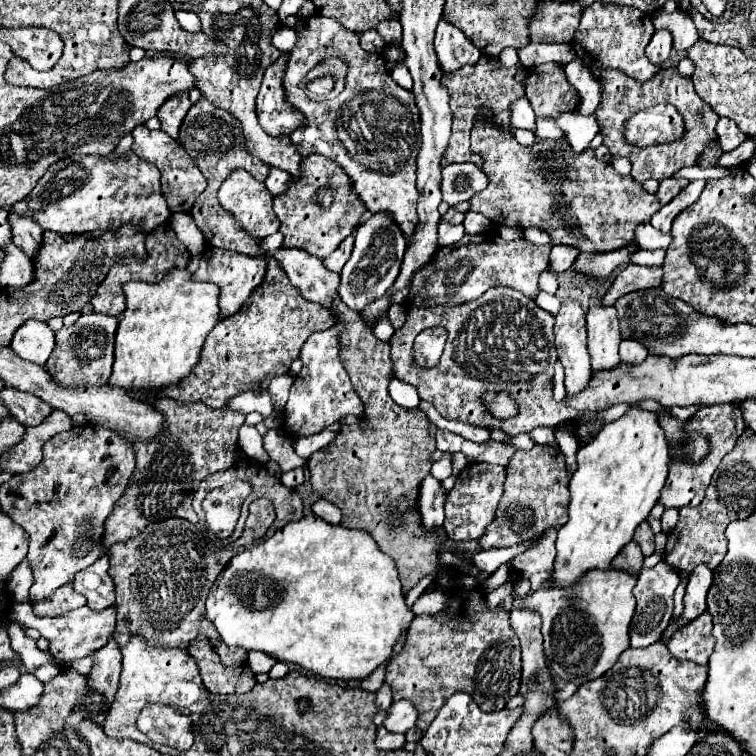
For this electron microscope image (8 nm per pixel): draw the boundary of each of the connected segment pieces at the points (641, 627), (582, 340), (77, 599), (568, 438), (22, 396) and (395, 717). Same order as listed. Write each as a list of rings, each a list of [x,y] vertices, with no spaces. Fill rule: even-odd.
[[[660,561],[652,569],[642,569],[638,583],[634,587],[634,597],[636,597],[636,613],[630,625],[630,645],[632,647],[648,647],[660,639],[664,629],[670,623],[672,611],[674,611],[674,591],[680,583],[680,575],[676,573],[674,567],[666,565]]]
[[[566,299],[554,325],[558,359],[566,371],[566,393],[582,391],[590,381],[590,355],[586,349],[586,317],[578,301]]]
[[[62,585],[50,597],[36,601],[32,607],[34,607],[34,613],[40,617],[56,617],[68,611],[74,611],[82,605],[86,605],[86,599],[80,593],[76,593],[72,585]]]
[[[558,427],[556,429],[556,437],[558,437],[558,447],[562,449],[562,455],[566,457],[566,465],[570,475],[576,471],[576,451],[578,451],[578,441],[572,437],[572,433],[568,431],[568,427]]]
[[[4,387],[2,399],[6,401],[6,407],[10,409],[12,417],[26,427],[40,425],[52,413],[52,407],[42,399],[38,399],[36,395],[22,393],[12,387]]]
[[[396,701],[388,709],[384,727],[390,733],[406,733],[410,727],[416,725],[416,717],[418,713],[414,713],[414,707],[410,705],[410,701]]]

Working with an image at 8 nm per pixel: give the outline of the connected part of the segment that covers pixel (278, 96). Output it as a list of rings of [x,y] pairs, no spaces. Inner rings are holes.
[[[282,55],[270,69],[266,69],[260,93],[256,97],[256,115],[262,129],[272,135],[290,135],[298,121],[302,121],[302,113],[298,109],[286,105],[284,89],[282,89],[282,69],[286,65],[286,55]]]

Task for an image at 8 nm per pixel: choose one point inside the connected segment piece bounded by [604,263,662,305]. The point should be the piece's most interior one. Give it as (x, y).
(635, 277)

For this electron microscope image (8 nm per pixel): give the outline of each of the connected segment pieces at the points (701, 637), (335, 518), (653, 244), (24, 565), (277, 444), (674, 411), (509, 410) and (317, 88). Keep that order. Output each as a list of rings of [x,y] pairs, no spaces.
[[[702,613],[698,619],[680,629],[668,641],[668,651],[674,657],[694,661],[698,665],[706,665],[712,647],[714,647],[714,637],[712,637],[710,613]]]
[[[318,499],[318,501],[312,505],[312,513],[314,513],[316,517],[332,523],[332,525],[338,525],[338,523],[340,523],[340,509],[338,509],[334,503],[326,501],[326,499]]]
[[[650,223],[640,224],[635,229],[635,239],[641,249],[667,249],[672,242],[671,233],[663,233]]]
[[[22,561],[10,575],[8,581],[8,591],[12,593],[16,603],[22,603],[28,599],[28,589],[32,585],[32,569],[28,561]]]
[[[270,429],[264,437],[264,447],[268,449],[268,455],[274,463],[278,463],[278,467],[282,469],[282,473],[290,471],[290,469],[302,469],[306,467],[306,459],[298,457],[292,449],[292,439],[286,431],[282,429]]]
[[[692,405],[689,407],[678,407],[674,406],[668,408],[668,412],[677,419],[681,421],[688,420],[701,406],[699,405]]]
[[[484,393],[482,403],[486,411],[496,419],[510,419],[518,415],[518,403],[512,399],[510,393]]]
[[[324,75],[324,77],[312,79],[312,81],[308,83],[308,89],[310,89],[312,93],[326,95],[326,93],[330,93],[330,91],[334,89],[334,77],[330,77],[330,75]]]

